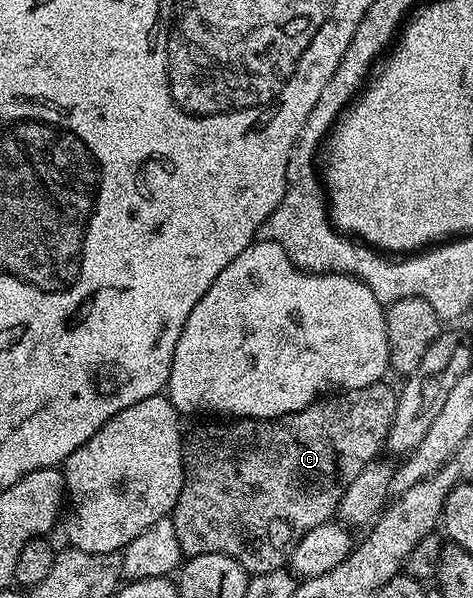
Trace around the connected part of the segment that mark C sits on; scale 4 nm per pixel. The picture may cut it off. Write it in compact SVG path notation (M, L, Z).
M381 380L366 388L354 388L343 392L333 393L333 398L321 397L311 402L293 414L283 414L277 418L237 418L235 420L216 420L213 426L200 426L197 430L187 431L183 439L184 447L184 483L178 496L175 508L170 515L174 524L174 532L178 536L181 555L194 554L225 554L237 562L249 575L265 574L271 570L279 570L289 561L292 550L306 536L311 528L318 528L335 515L336 505L340 502L342 492L366 468L366 464L377 461L376 453L385 449L390 424L394 420L397 391L387 386L387 381Z

